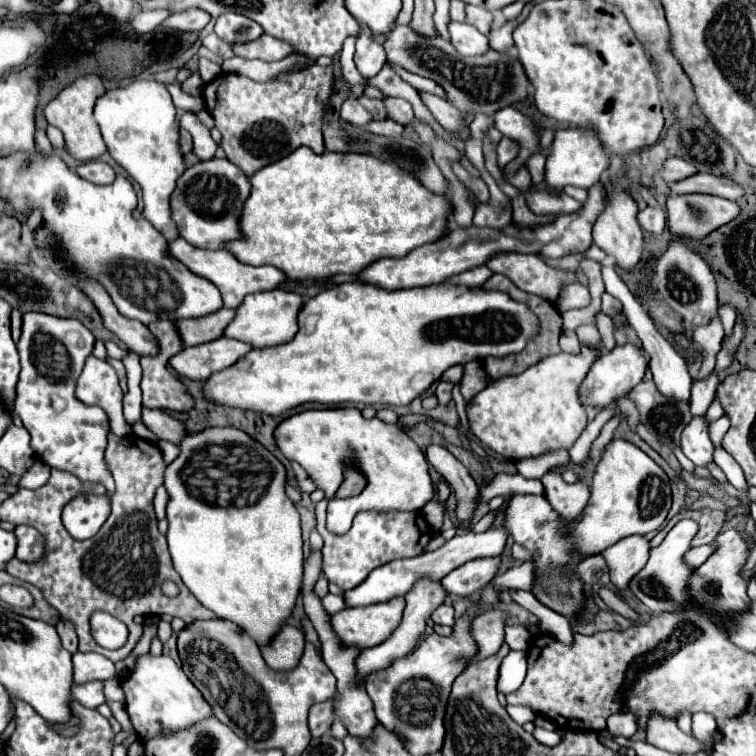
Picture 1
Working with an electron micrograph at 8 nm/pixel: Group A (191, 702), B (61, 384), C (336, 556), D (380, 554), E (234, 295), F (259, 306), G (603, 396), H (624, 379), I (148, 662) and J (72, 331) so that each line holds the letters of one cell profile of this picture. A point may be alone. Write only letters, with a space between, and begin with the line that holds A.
A I
B J
C D
E
F
G H

